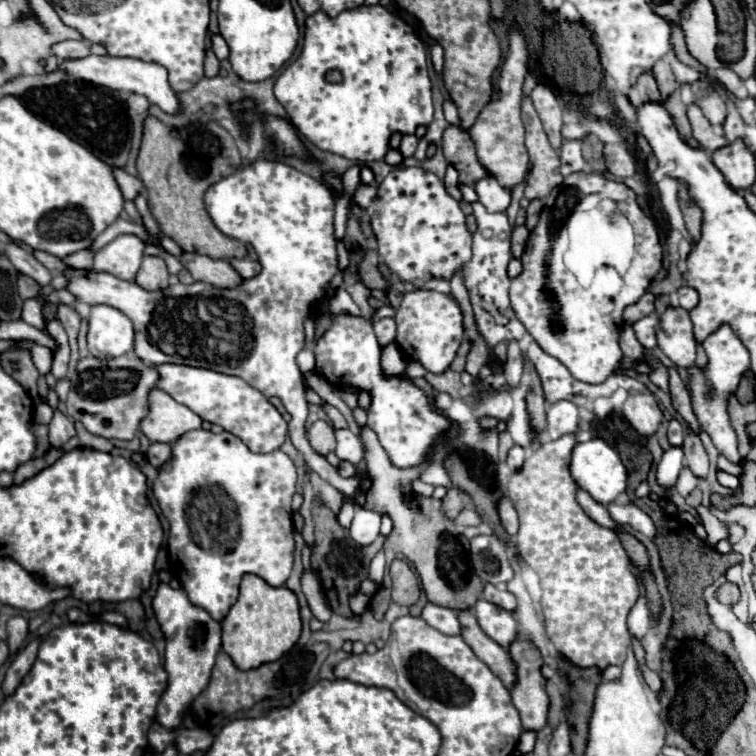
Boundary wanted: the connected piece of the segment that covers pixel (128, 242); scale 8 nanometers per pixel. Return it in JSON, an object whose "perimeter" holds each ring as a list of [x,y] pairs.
{"perimeter":[[[122,234],[108,242],[94,256],[94,270],[104,270],[120,280],[134,280],[144,256],[144,242],[138,236]]]}

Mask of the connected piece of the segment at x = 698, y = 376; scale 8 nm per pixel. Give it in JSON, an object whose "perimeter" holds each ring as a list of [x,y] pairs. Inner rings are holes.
{"perimeter":[[[722,324],[716,332],[712,332],[704,342],[702,342],[706,354],[708,354],[708,368],[700,370],[700,368],[690,368],[690,382],[692,382],[692,408],[694,414],[698,418],[698,422],[702,424],[702,428],[710,434],[714,446],[718,448],[720,454],[724,454],[730,462],[738,464],[740,462],[740,454],[738,454],[738,442],[736,442],[736,434],[730,426],[728,420],[728,412],[726,412],[726,400],[732,392],[736,392],[738,382],[742,380],[744,372],[750,366],[750,354],[744,348],[744,344],[738,340],[738,336],[734,336],[732,328],[728,324]]]}

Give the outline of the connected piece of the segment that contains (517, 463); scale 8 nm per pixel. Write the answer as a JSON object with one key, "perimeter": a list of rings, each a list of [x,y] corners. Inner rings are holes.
{"perimeter":[[[514,446],[514,448],[508,452],[506,464],[508,464],[508,468],[510,468],[512,472],[518,472],[518,468],[522,468],[524,460],[526,460],[526,450],[524,450],[522,446]]]}

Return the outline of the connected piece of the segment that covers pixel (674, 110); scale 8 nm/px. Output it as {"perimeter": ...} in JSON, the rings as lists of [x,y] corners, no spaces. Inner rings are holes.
{"perimeter":[[[676,92],[674,96],[670,96],[666,102],[664,102],[666,110],[670,112],[670,118],[674,120],[674,126],[678,128],[678,134],[682,136],[682,140],[686,140],[686,144],[690,144],[692,148],[700,148],[700,144],[692,138],[692,132],[690,132],[690,122],[686,118],[686,104],[680,100],[680,92]]]}

